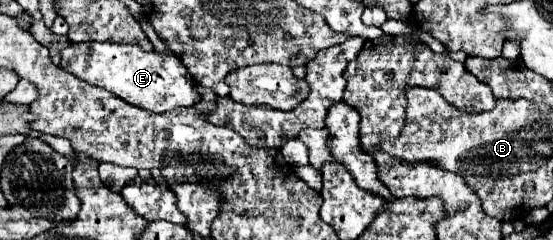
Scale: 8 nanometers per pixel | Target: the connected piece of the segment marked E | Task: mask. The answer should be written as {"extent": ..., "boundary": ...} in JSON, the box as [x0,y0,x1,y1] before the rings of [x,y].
{"extent":[60,43,200,113],"boundary":[[[72,43],[62,49],[60,67],[78,79],[112,91],[130,105],[148,109],[152,113],[166,113],[176,107],[190,107],[200,101],[188,69],[172,53],[144,51],[138,45],[116,43]]]}

